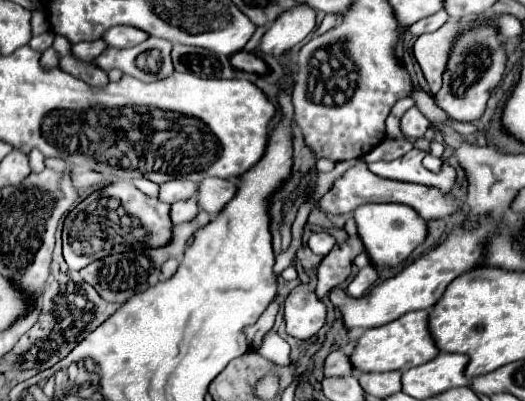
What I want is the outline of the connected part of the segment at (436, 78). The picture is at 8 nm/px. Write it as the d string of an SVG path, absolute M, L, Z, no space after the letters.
M449 20L443 28L439 28L437 32L433 34L423 34L417 38L415 42L415 58L417 62L421 64L421 70L425 74L425 80L429 86L429 92L436 94L442 86L442 75L445 70L445 62L447 62L447 56L449 56L449 50L451 50L451 44L453 44L453 38L465 30L465 28L471 28L475 26L477 22L453 22Z

